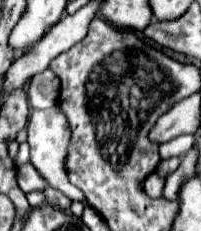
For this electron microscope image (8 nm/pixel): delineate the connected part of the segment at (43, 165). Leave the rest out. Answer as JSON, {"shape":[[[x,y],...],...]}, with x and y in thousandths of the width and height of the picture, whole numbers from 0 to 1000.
{"shape":[[[284,459],[234,468],[224,485],[164,476],[154,502],[144,502],[134,571],[144,571],[144,606],[134,606],[134,615],[144,615],[144,632],[154,632],[154,710],[164,710],[164,719],[194,736],[194,753],[234,779],[234,797],[264,805],[264,814],[284,814],[284,823],[303,823],[303,831],[313,831],[323,848],[343,848],[353,866],[393,866],[393,874],[413,874],[423,892],[443,892],[433,866],[423,866],[423,848],[413,848],[413,831],[343,788],[333,745],[323,745],[323,719],[313,719],[323,675],[333,675],[343,589],[353,589],[353,571],[343,571],[343,528],[323,519],[323,494],[313,494]]]}

